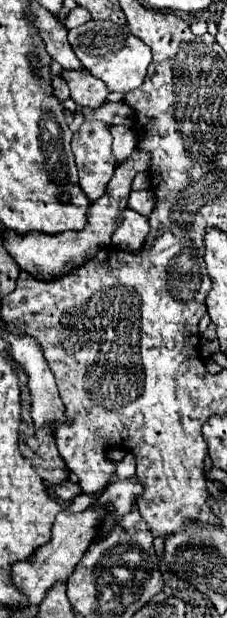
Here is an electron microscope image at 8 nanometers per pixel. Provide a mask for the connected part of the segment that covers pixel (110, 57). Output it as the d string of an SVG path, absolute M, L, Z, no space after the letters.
M89 21L81 27L69 29L69 45L83 67L87 67L93 77L101 79L109 91L129 93L143 85L147 67L151 63L151 49L141 39L137 39L127 25L123 27L111 21Z

